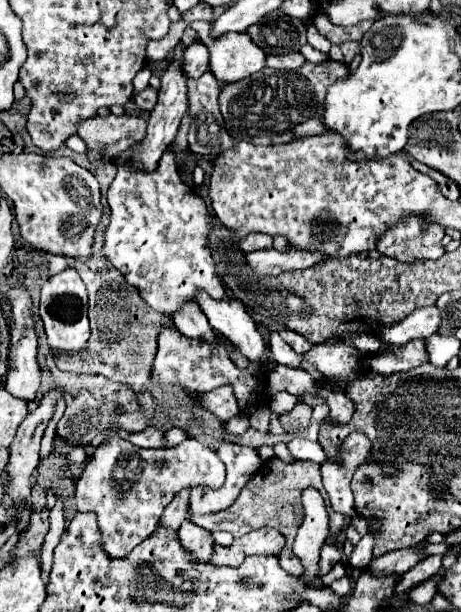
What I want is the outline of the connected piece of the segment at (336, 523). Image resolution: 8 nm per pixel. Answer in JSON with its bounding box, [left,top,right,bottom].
[327,502,345,542]

